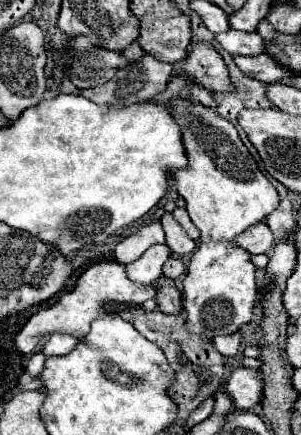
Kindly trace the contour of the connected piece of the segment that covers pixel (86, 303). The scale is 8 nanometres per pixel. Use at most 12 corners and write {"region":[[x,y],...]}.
{"region":[[96,262],[16,336],[32,354],[54,332],[82,340],[106,302],[140,306],[156,286],[120,262]]}

